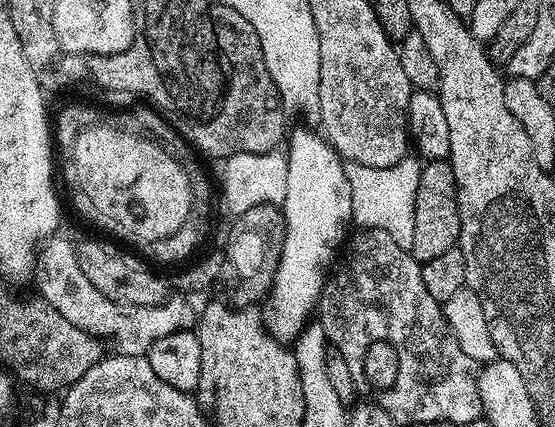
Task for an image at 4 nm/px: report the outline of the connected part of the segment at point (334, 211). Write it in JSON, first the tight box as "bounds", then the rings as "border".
{"bounds":[263,128,353,342],"border":[[[301,128],[288,137],[287,148],[290,151],[287,152],[287,192],[283,203],[285,237],[273,288],[263,308],[265,327],[282,342],[296,340],[310,321],[309,315],[312,312],[314,315],[335,257],[346,243],[345,223],[348,225],[353,219],[346,165],[326,137]]]}

